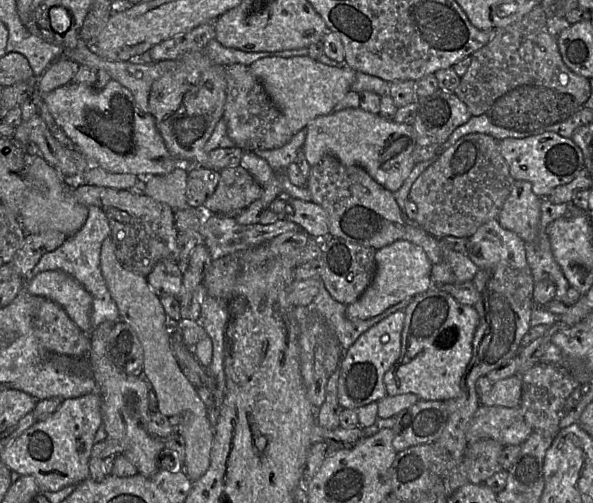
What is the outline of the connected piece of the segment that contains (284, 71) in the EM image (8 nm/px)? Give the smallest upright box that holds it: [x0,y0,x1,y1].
[249,55,356,135]

